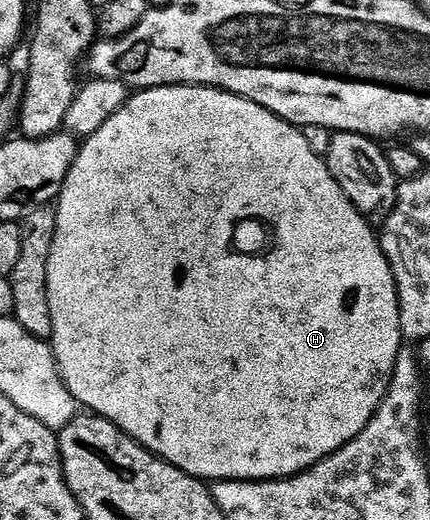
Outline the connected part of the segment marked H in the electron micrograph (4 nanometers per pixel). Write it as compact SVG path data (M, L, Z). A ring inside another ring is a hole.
M174 83L171 87L146 87L141 90L128 88L123 94L121 102L107 111L88 129L79 129L72 132L71 154L67 170L61 175L58 191L47 206L49 213L49 229L45 236L42 251L41 268L43 269L45 296L47 297L48 313L46 315L47 334L49 343L53 346L53 356L63 369L70 384L77 387L78 392L84 393L88 398L97 399L106 403L111 410L125 418L137 443L152 451L159 459L165 459L188 475L204 481L224 481L226 479L288 479L290 475L298 475L307 471L320 459L325 459L335 453L343 445L347 445L371 421L371 417L379 409L379 405L389 392L389 382L397 364L397 357L403 350L403 336L401 334L401 298L397 292L397 278L381 248L378 232L368 218L358 211L348 195L329 171L328 162L313 152L309 139L300 126L294 125L288 119L281 119L274 111L265 108L265 104L251 101L244 95L236 95L230 91L222 91L220 87L202 87L200 85L186 85Z

